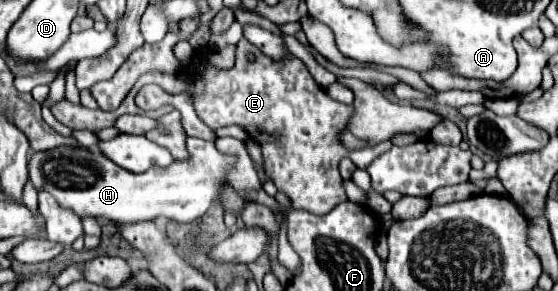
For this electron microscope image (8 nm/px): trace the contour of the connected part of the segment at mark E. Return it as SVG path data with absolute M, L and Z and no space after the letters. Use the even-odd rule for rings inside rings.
M243 41L237 45L235 65L231 69L219 69L211 65L213 53L215 51L211 47L201 47L193 51L191 63L177 73L149 71L141 75L117 111L87 109L81 103L73 105L67 99L61 99L51 107L51 113L57 121L71 129L101 131L105 127L113 127L117 117L123 113L149 117L161 117L169 113L169 105L157 111L143 111L135 105L137 91L147 83L157 83L167 93L189 91L193 97L193 107L205 125L209 125L213 131L229 125L239 125L255 143L261 145L265 173L275 183L277 191L289 197L295 209L323 215L345 201L347 195L337 169L339 161L343 159L343 145L339 141L339 135L343 131L343 103L331 99L325 89L315 83L305 63L291 53L285 55L281 63L277 63L275 59L269 59L269 55L261 55L253 43ZM249 51L257 57L253 63L249 63L245 57Z

